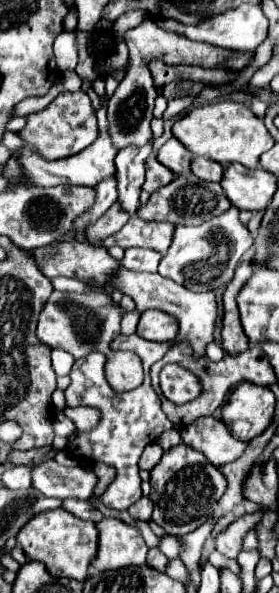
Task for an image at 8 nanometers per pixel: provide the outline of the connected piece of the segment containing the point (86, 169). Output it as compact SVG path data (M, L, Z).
M97 76L93 82L93 90L97 92L101 100L101 108L97 110L97 120L99 120L99 138L87 146L87 150L81 150L79 154L73 154L71 158L61 158L61 160L47 160L41 158L37 152L31 152L29 148L23 148L21 164L25 168L25 174L31 182L37 182L39 186L57 186L57 184L75 184L75 186L97 186L103 178L115 174L115 154L117 150L113 148L111 136L109 136L109 122L107 122L107 106L103 106L103 100L107 100L105 94L105 78Z

